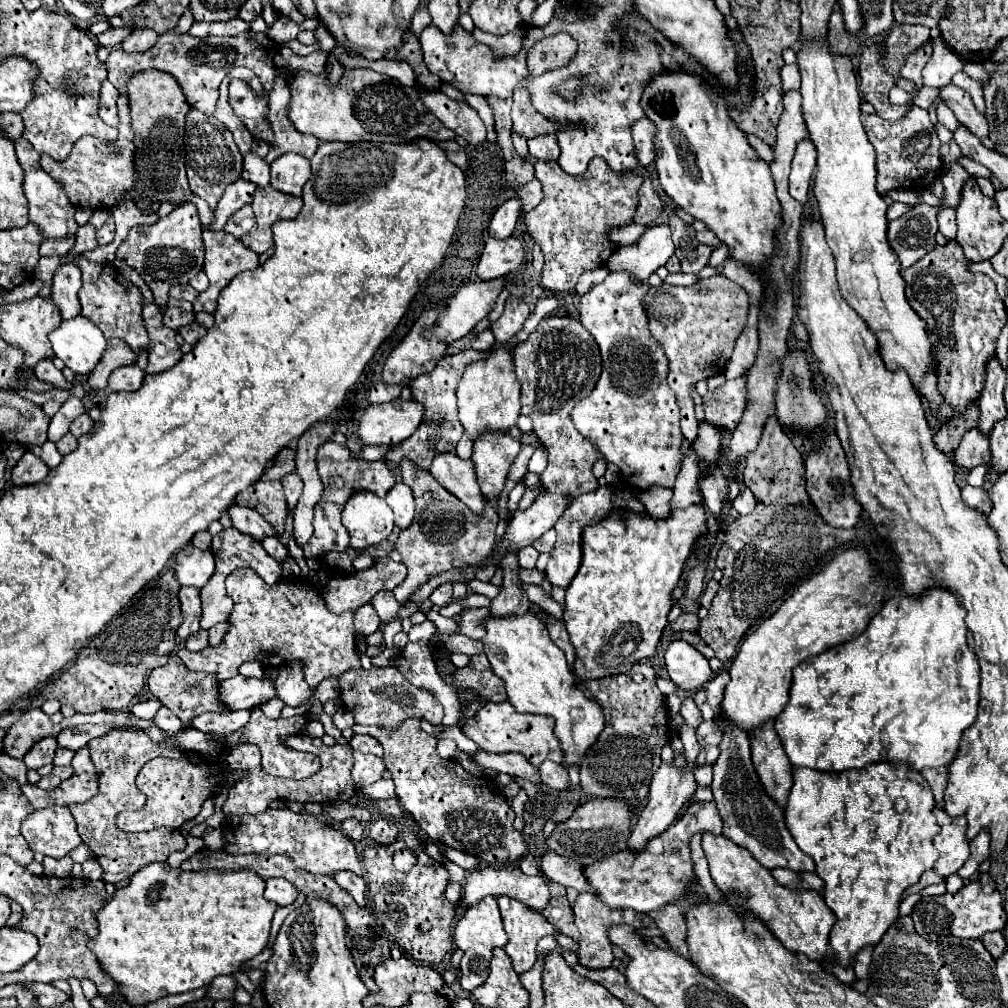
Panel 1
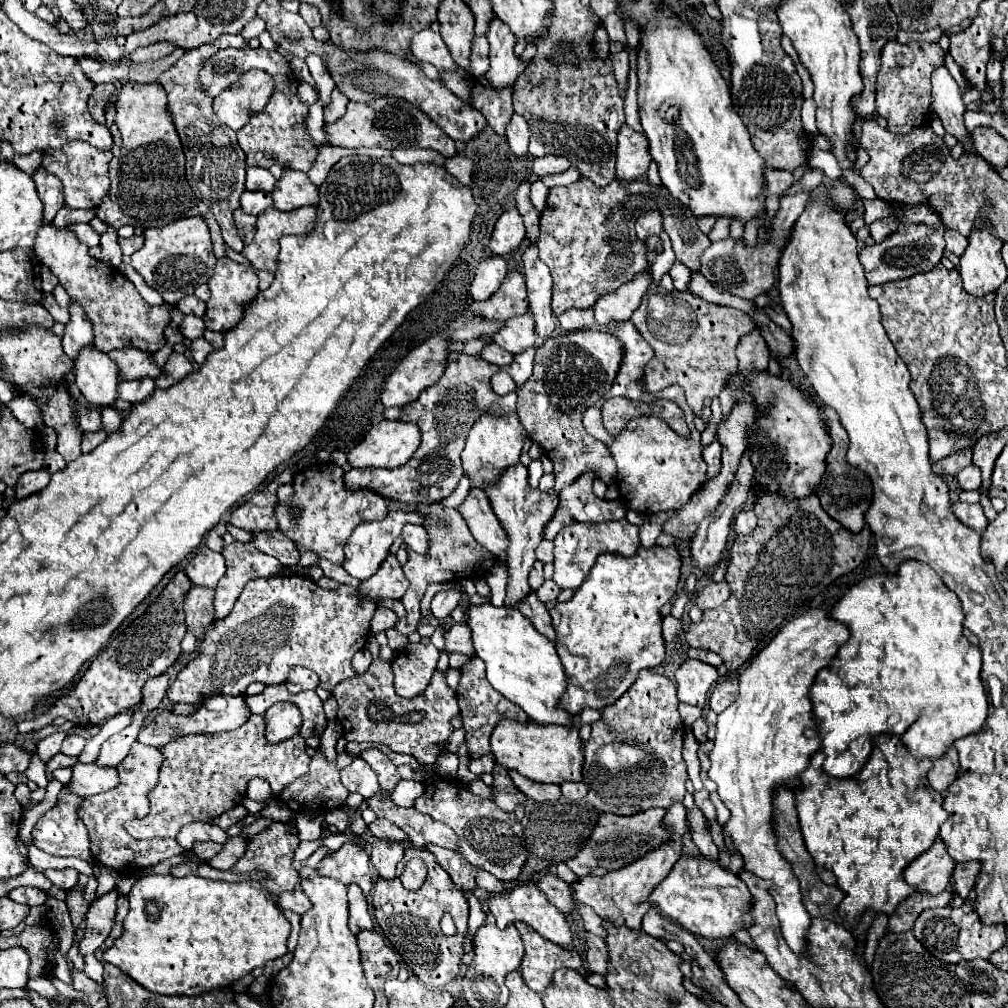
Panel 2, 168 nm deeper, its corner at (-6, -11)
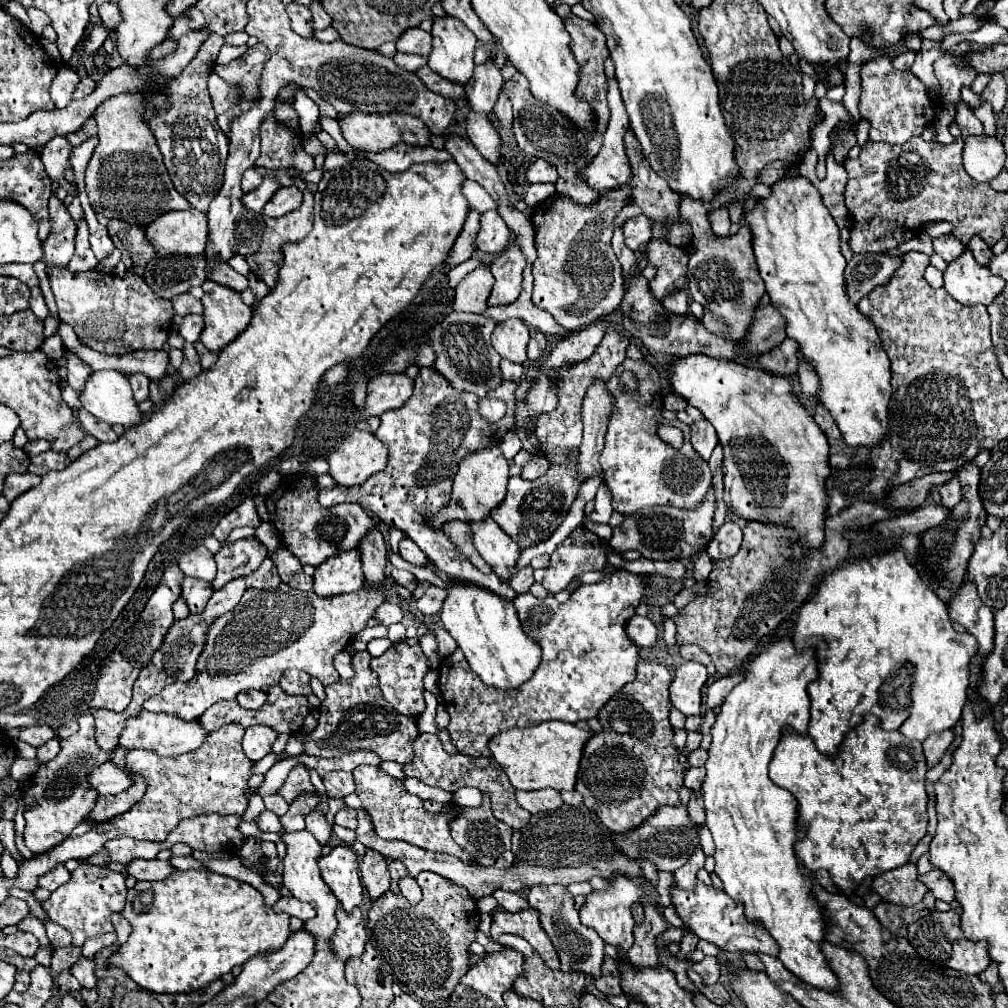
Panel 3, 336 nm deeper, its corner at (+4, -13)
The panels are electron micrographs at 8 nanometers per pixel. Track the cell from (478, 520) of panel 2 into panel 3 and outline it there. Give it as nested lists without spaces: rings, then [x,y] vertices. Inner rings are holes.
[[[485,517],[483,521],[471,521],[469,525],[475,549],[503,581],[509,581],[509,571],[519,559],[517,543],[509,539],[507,533],[491,517]]]

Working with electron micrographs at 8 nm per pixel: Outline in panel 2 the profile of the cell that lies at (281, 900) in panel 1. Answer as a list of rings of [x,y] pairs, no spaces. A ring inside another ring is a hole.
[[[301,889],[281,893],[279,899],[277,899],[277,903],[279,903],[281,909],[291,909],[291,911],[295,911],[299,915],[303,915],[305,911],[311,909],[311,901],[307,899],[307,895]]]

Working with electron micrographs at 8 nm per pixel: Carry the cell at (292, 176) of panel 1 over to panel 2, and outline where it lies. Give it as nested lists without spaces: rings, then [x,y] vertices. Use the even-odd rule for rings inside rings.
[[[285,169],[273,189],[273,205],[279,211],[293,211],[319,203],[319,189],[309,181],[307,173]]]

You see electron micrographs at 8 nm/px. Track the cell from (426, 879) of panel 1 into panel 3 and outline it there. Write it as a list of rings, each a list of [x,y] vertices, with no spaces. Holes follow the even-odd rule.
[[[389,861],[389,873],[391,878],[389,891],[383,893],[383,897],[379,897],[379,899],[375,899],[371,903],[371,909],[367,913],[369,915],[367,927],[371,929],[373,943],[383,953],[383,957],[391,965],[393,973],[397,975],[397,979],[411,993],[415,993],[425,1003],[441,1001],[441,999],[449,997],[453,987],[459,983],[459,979],[469,969],[469,953],[467,953],[467,949],[469,949],[469,943],[475,941],[475,929],[479,925],[475,901],[471,899],[467,889],[463,889],[461,885],[455,885],[455,883],[447,881],[445,877],[439,877],[437,873],[425,871],[425,873],[419,873],[415,877],[415,881],[419,883],[419,887],[423,891],[423,899],[413,905],[401,893],[395,891],[395,885],[399,883],[399,879],[407,875],[405,865],[401,861]]]

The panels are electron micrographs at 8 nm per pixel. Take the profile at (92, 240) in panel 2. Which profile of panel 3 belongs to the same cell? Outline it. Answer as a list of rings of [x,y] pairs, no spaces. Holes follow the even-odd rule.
[[[55,195],[49,199],[51,233],[45,239],[45,259],[47,265],[68,265],[75,251],[75,221],[71,219],[63,201]]]

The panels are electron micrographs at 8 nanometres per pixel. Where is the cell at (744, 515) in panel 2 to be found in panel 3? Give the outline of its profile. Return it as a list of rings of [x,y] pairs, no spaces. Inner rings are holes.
[[[725,521],[713,541],[707,545],[707,553],[711,559],[723,559],[731,557],[739,551],[743,539],[743,531],[735,521]]]

